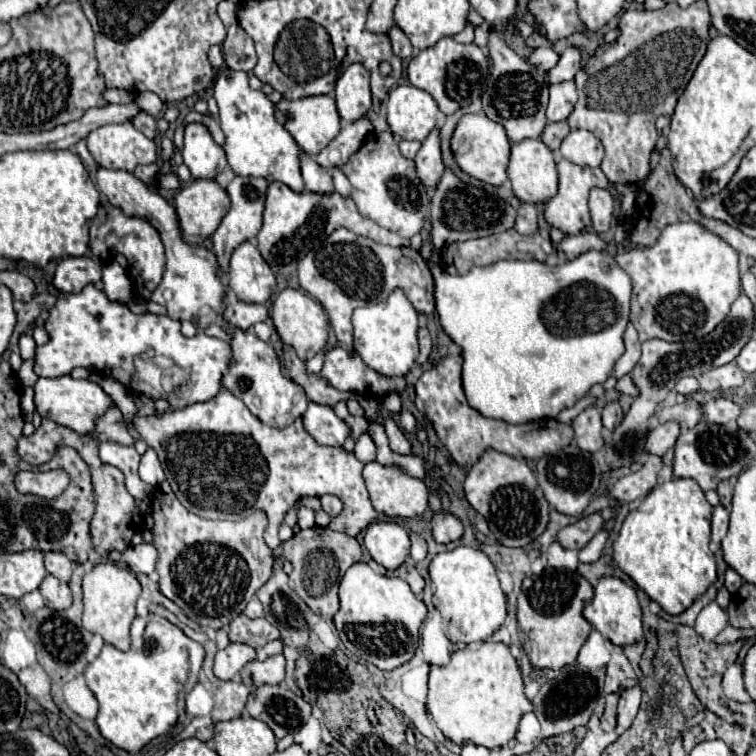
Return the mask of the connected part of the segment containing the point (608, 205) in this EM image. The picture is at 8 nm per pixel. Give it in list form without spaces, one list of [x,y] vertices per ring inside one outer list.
[[[593,188],[589,194],[589,208],[591,208],[591,220],[593,228],[597,232],[607,232],[613,220],[615,212],[615,198],[609,190],[599,190]]]

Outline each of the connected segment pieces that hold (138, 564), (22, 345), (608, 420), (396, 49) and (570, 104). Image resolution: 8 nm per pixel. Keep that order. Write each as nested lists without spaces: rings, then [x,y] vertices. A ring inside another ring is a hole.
[[[143,542],[135,548],[127,548],[123,554],[121,554],[121,560],[135,572],[143,572],[143,574],[151,574],[155,570],[155,562],[157,562],[157,550]]]
[[[21,336],[19,338],[19,350],[21,350],[21,358],[23,360],[29,360],[29,358],[33,358],[33,354],[35,354],[35,340],[31,338],[31,336]]]
[[[607,402],[605,408],[601,410],[601,418],[603,418],[603,426],[607,430],[613,430],[613,426],[617,426],[617,422],[621,422],[623,418],[623,410],[619,402]]]
[[[397,26],[391,28],[389,32],[389,38],[391,38],[391,46],[393,46],[393,54],[399,56],[399,58],[411,58],[413,56],[413,48],[411,48],[411,42],[409,38],[405,38],[403,30],[399,30]]]
[[[561,82],[557,86],[549,88],[549,108],[547,108],[547,120],[559,122],[567,120],[577,104],[577,86],[575,82]]]

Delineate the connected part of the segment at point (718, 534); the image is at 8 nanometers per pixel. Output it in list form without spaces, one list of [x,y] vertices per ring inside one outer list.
[[[717,506],[713,512],[713,520],[711,520],[711,540],[717,544],[725,538],[729,528],[729,512],[723,506]]]

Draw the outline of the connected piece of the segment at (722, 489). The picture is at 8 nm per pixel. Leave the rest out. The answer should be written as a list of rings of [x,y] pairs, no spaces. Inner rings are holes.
[[[725,480],[725,482],[721,482],[721,484],[717,486],[717,494],[719,494],[721,504],[729,510],[729,508],[731,508],[731,498],[733,498],[733,488],[731,488],[729,480]]]

